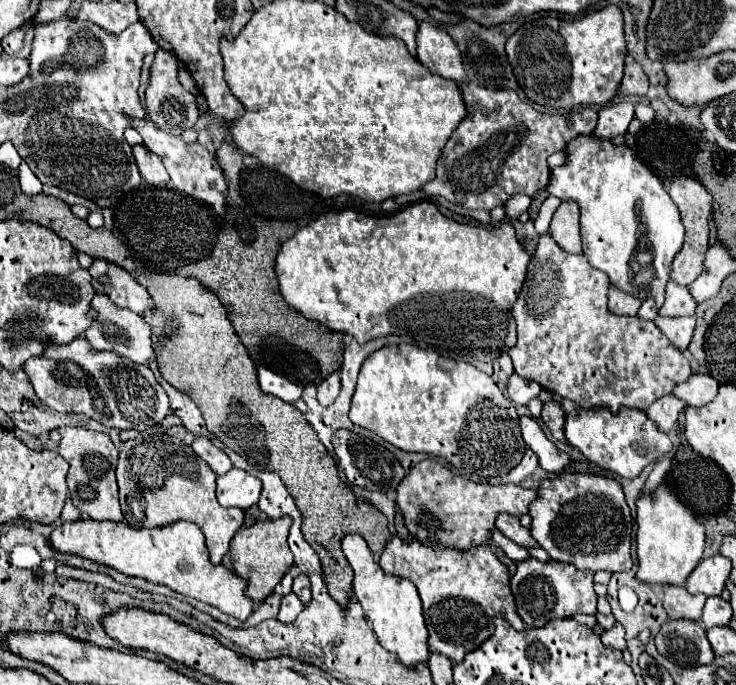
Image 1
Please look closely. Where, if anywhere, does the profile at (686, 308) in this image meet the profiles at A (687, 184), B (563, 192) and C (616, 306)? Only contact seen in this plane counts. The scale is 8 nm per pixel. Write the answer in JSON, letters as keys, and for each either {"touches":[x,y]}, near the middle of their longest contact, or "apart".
{"A":{"touches":[678,284]},"B":{"touches":[664,293]},"C":"apart"}

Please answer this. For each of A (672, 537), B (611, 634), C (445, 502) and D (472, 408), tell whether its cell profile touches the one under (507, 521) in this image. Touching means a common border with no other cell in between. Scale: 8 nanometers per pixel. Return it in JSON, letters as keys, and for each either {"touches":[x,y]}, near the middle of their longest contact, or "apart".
{"A":"apart","B":"apart","C":{"touches":[504,512]},"D":"apart"}

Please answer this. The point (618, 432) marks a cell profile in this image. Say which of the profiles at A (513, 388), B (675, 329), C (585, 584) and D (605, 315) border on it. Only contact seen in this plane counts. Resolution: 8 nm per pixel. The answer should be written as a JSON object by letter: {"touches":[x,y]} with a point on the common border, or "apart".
{"A":"apart","B":"apart","C":"apart","D":{"touches":[593,407]}}

